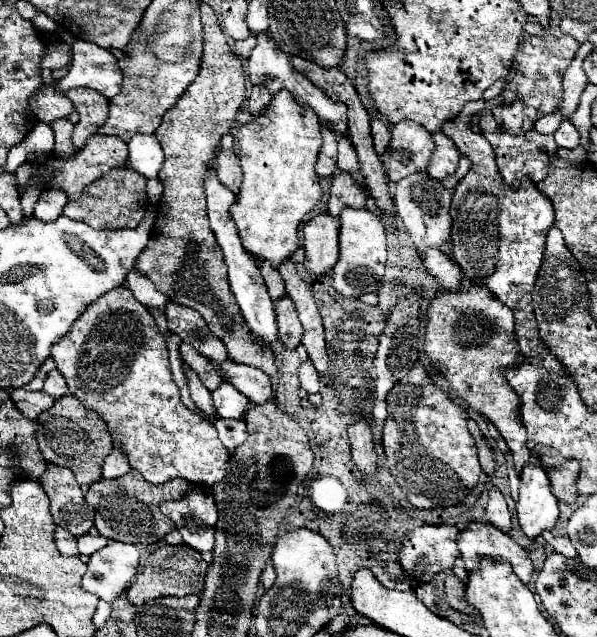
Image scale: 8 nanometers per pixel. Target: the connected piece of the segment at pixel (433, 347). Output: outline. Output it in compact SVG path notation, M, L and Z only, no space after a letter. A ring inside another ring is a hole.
M465 282L459 290L439 290L431 298L427 310L425 356L463 402L475 412L479 412L483 418L487 418L501 432L509 450L513 452L515 470L521 472L523 466L531 460L531 450L527 448L523 420L519 420L519 396L515 396L515 390L507 384L507 378L503 376L503 368L519 368L519 364L523 362L519 344L515 344L513 324L515 324L513 312L501 300L495 300L495 296L491 296L491 292L487 292L481 284Z

